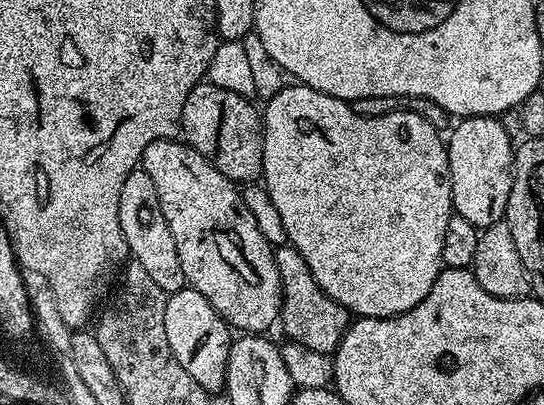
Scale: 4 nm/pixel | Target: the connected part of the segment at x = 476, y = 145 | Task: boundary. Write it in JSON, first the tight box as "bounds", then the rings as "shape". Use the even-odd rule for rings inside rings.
{"bounds":[446,118,513,226],"shape":[[[464,118],[456,121],[455,131],[446,139],[451,173],[451,204],[454,213],[465,216],[469,224],[491,226],[506,215],[513,173],[513,141],[500,119]]]}

